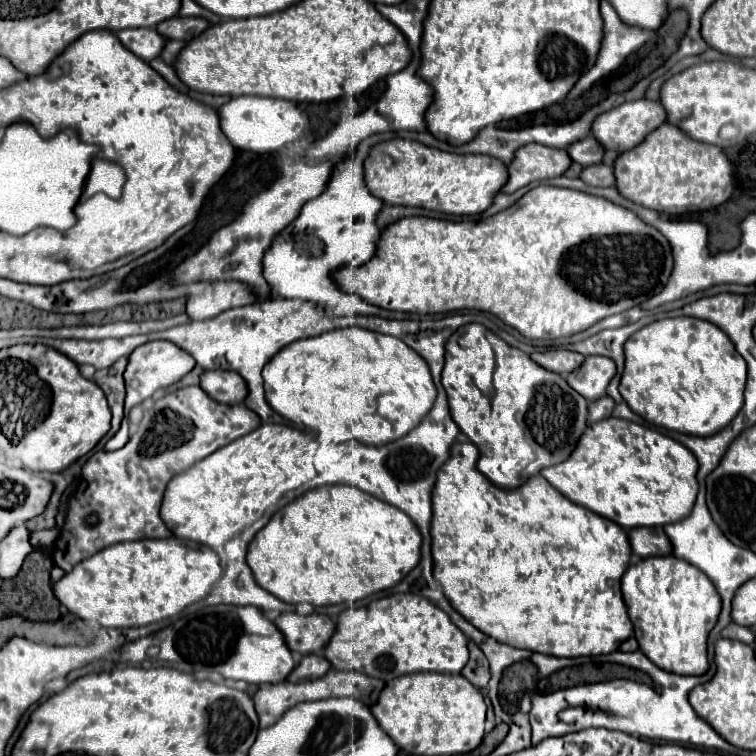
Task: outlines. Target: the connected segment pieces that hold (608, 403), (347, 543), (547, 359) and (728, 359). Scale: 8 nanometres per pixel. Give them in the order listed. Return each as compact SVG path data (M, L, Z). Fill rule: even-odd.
M610 396L598 398L588 404L588 422L598 422L604 418L610 418L614 410L614 400Z
M320 486L308 490L254 536L248 546L246 562L252 568L260 588L272 592L288 604L308 602L312 606L328 606L340 602L356 602L374 592L396 586L420 560L420 532L416 524L398 508L354 488L354 486Z
M570 350L534 352L534 354L530 354L530 358L536 364L540 364L542 368L546 368L550 372L556 372L556 374L568 374L584 362L584 356L580 356L578 352L570 352Z
M666 318L632 334L624 344L626 366L620 394L644 420L692 436L712 436L726 428L744 404L746 362L730 338L700 318Z

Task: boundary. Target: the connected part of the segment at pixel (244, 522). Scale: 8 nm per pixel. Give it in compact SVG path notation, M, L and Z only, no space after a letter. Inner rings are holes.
M260 424L250 434L226 444L166 486L160 518L182 540L200 542L212 550L222 548L246 526L260 520L284 492L296 490L316 476L312 458L318 442L308 434L284 424Z

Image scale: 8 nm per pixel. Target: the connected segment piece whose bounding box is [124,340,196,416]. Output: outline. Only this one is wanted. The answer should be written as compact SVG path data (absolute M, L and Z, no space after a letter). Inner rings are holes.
M156 340L156 342L148 342L144 346L138 346L130 358L128 358L128 366L124 372L124 380L126 380L126 416L130 412L132 406L142 404L146 398L150 398L156 390L160 388L168 388L172 384L176 384L184 374L188 374L194 368L194 360L188 352L184 352L182 348L176 348L176 344L168 342L168 340Z

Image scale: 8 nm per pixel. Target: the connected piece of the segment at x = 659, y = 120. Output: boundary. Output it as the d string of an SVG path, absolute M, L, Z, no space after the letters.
M634 100L634 102L624 102L608 112L602 112L596 116L596 120L590 126L590 136L600 142L604 150L614 150L614 152L624 152L634 146L638 146L648 132L664 124L664 108L660 108L658 102L652 100Z

